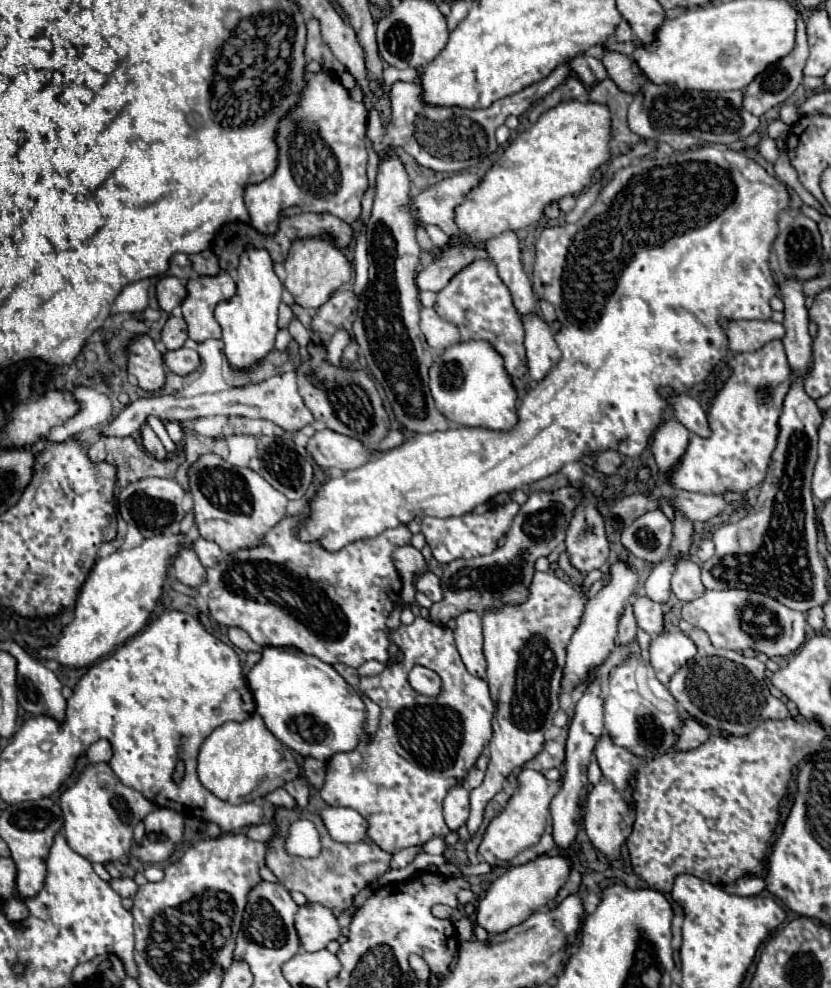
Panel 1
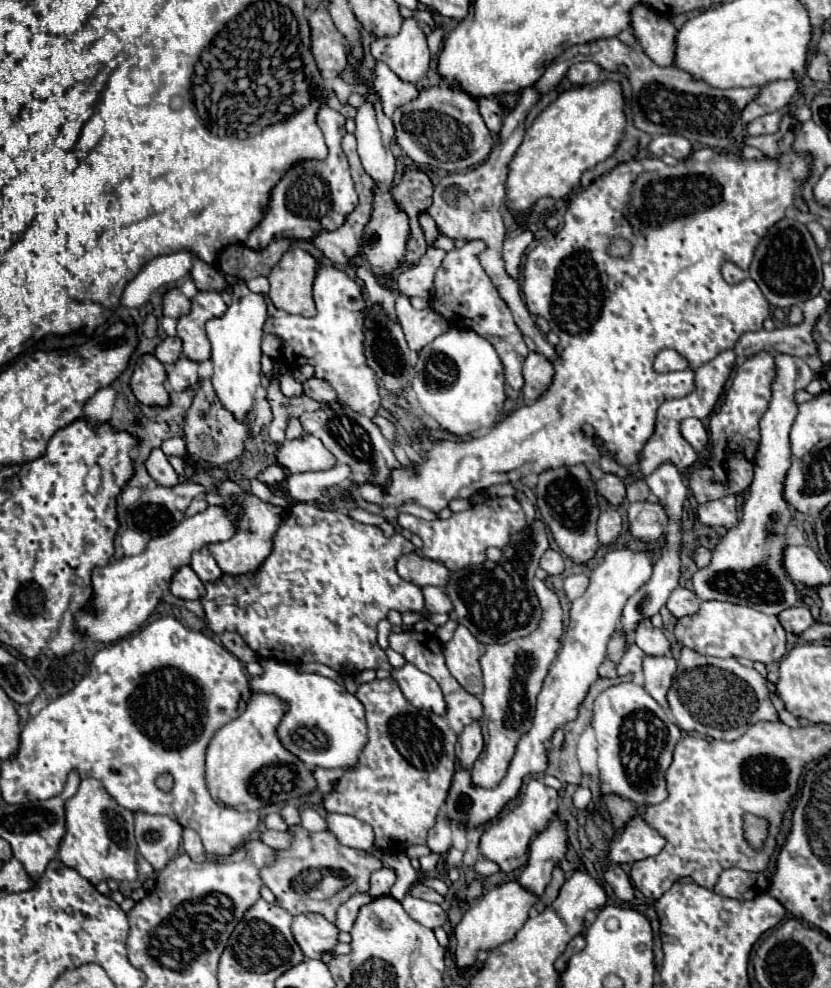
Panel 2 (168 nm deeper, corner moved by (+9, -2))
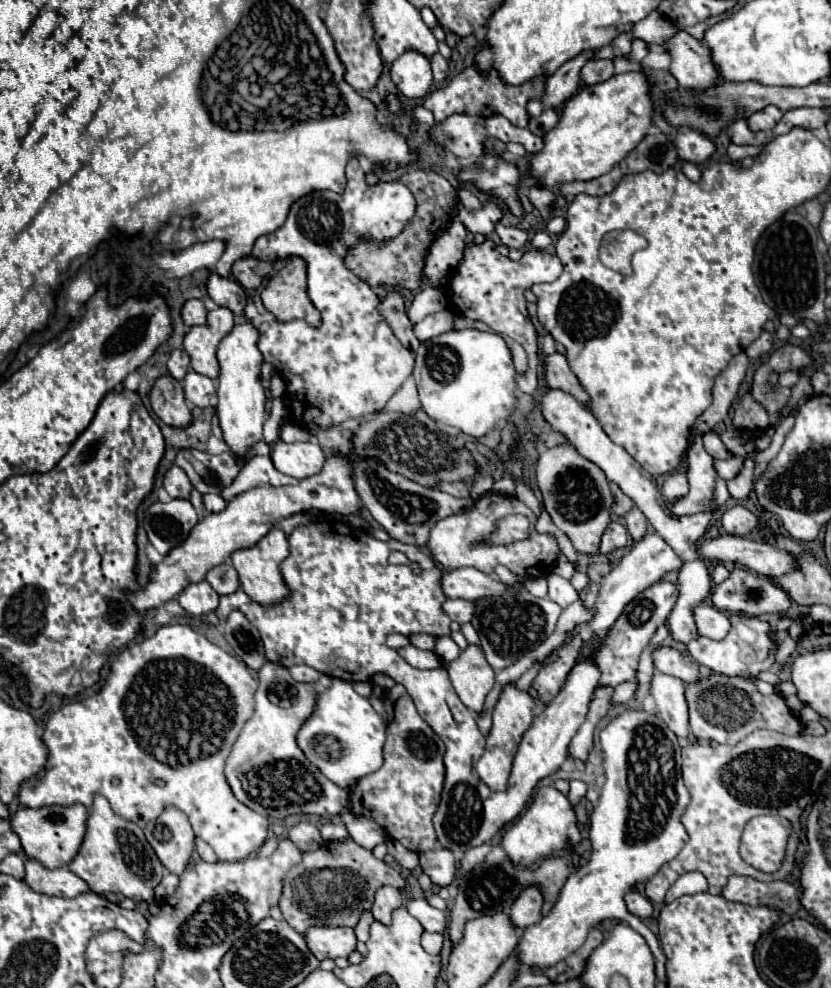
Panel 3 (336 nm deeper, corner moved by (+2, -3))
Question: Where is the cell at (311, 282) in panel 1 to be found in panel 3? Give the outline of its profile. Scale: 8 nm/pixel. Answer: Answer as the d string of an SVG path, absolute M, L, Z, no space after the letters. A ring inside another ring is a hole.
M300 257L286 259L260 297L276 321L302 319L312 327L320 327L320 313L306 295L306 263Z

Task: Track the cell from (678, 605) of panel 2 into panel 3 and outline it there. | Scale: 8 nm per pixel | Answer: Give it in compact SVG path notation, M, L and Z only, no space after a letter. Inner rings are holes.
M702 603L694 609L694 619L696 619L696 625L698 625L698 633L702 637L708 637L708 639L724 639L730 631L730 621L728 621L728 615L718 611L716 607L708 605L708 603Z

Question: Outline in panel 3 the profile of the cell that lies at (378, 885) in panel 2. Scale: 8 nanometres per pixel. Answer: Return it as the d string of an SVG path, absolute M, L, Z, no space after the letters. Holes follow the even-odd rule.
M380 887L376 891L376 901L372 905L372 915L374 921L380 921L382 925L390 925L392 921L392 911L402 907L402 897L400 891L394 887Z

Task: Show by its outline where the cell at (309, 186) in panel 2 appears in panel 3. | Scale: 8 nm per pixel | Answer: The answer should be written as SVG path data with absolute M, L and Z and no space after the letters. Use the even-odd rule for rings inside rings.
M358 159L348 161L346 175L348 185L342 195L318 191L308 197L302 197L292 205L286 223L278 231L258 237L252 249L252 257L260 261L278 261L292 255L298 255L306 261L308 299L320 311L322 317L322 325L318 329L308 327L304 321L278 323L271 313L259 313L251 297L247 298L244 315L260 333L258 349L264 361L272 363L278 375L286 381L286 393L298 395L290 397L290 419L298 415L300 421L296 421L296 425L308 429L330 429L332 425L340 425L348 419L364 419L376 411L382 411L388 399L410 377L414 367L414 357L410 349L406 349L398 341L386 319L378 313L378 295L344 265L348 249L354 247L358 241L374 241L376 245L384 245L384 241L392 241L392 237L398 237L398 233L404 229L404 225L408 225L408 221L416 213L414 195L400 181L368 185L358 165Z

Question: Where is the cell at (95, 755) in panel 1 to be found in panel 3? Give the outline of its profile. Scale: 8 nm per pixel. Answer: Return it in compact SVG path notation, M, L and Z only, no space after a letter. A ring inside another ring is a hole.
M52 805L52 807L40 807L40 809L22 807L12 817L12 829L18 833L22 841L22 849L30 859L40 861L48 869L56 869L56 867L68 865L72 857L76 857L84 841L86 819L88 819L88 809L84 805L72 805L72 807Z

